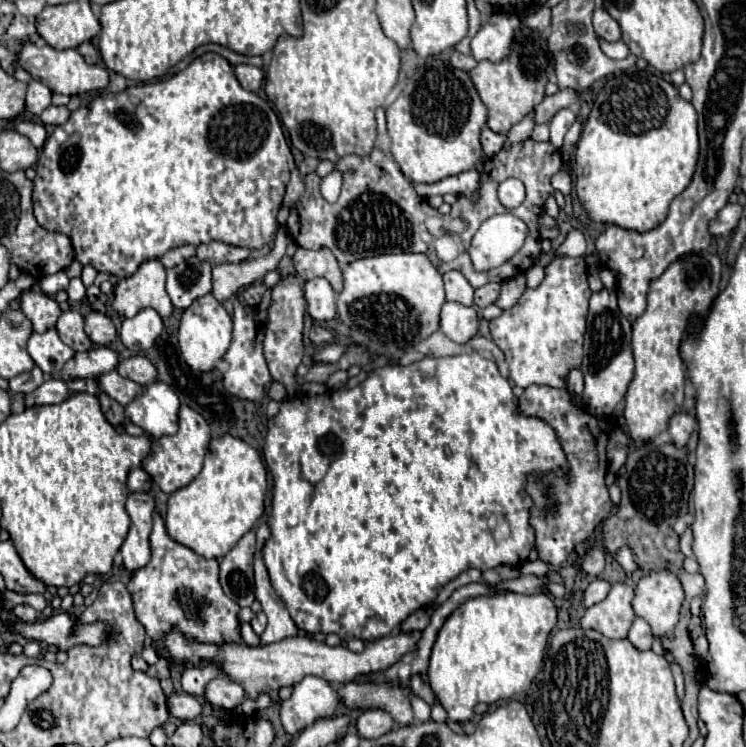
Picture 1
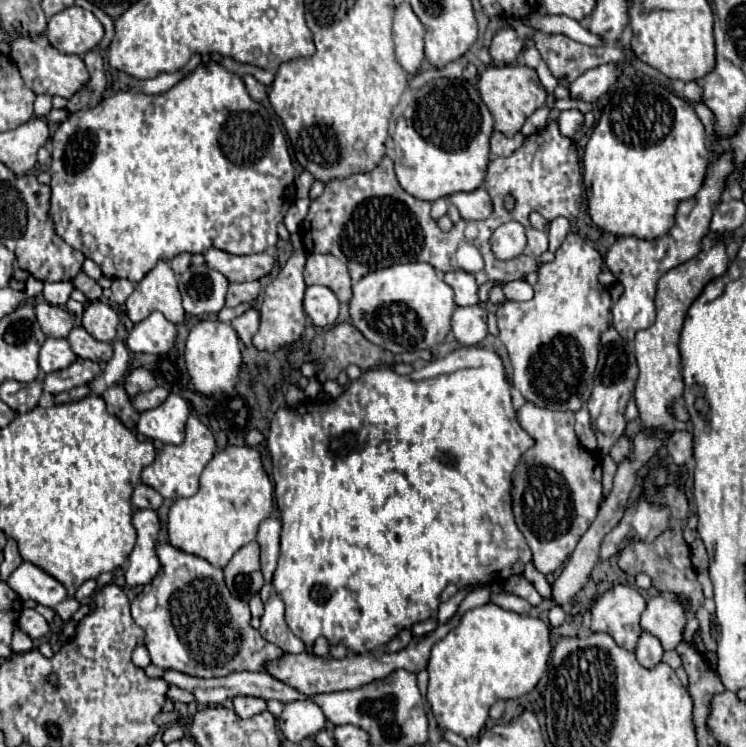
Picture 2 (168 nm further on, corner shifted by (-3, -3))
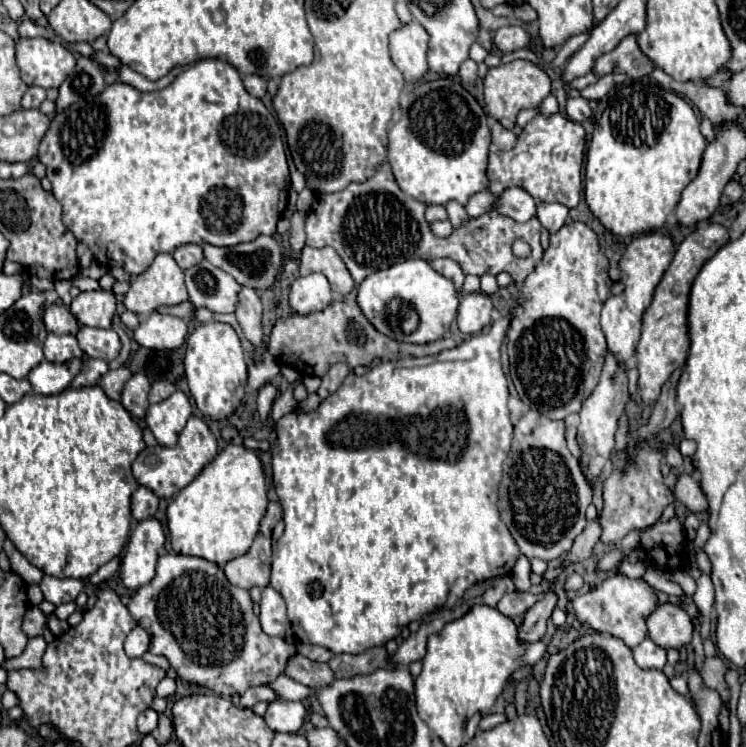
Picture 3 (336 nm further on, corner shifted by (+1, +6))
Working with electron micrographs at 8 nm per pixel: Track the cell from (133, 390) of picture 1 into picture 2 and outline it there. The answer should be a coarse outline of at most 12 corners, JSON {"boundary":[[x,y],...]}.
{"boundary":[[155,387],[151,391],[131,397],[133,407],[141,411],[163,403],[167,389]]}

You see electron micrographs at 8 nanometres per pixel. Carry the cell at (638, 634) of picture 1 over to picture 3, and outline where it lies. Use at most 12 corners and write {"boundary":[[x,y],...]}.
{"boundary":[[651,638],[633,648],[633,658],[641,668],[663,670],[665,650]]}

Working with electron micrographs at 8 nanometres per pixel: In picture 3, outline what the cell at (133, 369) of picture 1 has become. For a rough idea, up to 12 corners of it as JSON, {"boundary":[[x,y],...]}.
{"boundary":[[143,374],[131,376],[121,404],[137,418],[145,418],[149,384]]}

